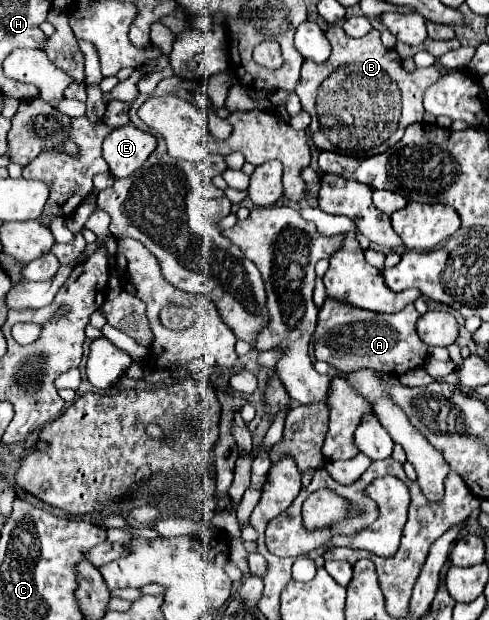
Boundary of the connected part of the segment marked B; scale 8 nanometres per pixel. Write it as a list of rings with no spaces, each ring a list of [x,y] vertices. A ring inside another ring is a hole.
[[[331,24],[325,36],[333,46],[333,54],[325,64],[315,64],[313,60],[305,60],[301,68],[301,78],[295,86],[303,110],[311,114],[311,124],[309,124],[311,142],[319,150],[329,150],[355,158],[369,158],[383,154],[387,148],[391,148],[395,142],[403,138],[403,130],[409,124],[423,120],[425,114],[423,92],[439,78],[439,66],[433,64],[429,68],[415,68],[413,72],[405,70],[401,56],[393,48],[385,48],[381,44],[377,30],[371,30],[363,38],[355,40],[349,38],[339,24]]]

